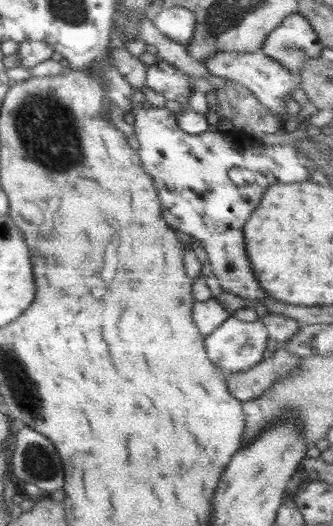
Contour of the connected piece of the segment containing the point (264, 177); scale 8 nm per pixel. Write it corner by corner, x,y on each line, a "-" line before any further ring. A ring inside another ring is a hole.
107,66
102,79
106,96
123,109
134,125
134,135
139,141
140,166
151,176
157,188
163,220
173,231
187,233
199,240
211,271
223,290
250,302
273,298
255,279
247,256
243,228
270,186
306,181
316,170
315,162
289,143
252,145
249,149
231,142
223,129
216,132
207,130
197,135
185,133
178,126
177,116
165,106
132,108
135,88
122,78
115,66
-
231,167
249,169
255,183
242,187
235,185
227,175

